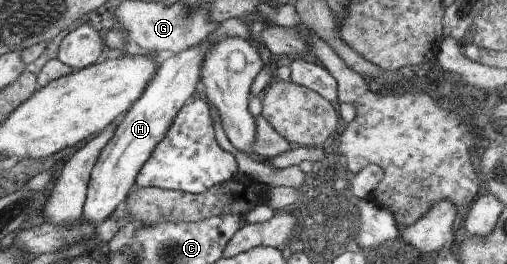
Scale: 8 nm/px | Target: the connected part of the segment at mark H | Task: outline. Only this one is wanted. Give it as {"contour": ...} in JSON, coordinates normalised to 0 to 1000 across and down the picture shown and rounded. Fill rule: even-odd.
{"contour":[[[460,64],[434,83],[424,117],[385,174],[347,201],[323,231],[310,261],[306,288],[280,348],[276,375],[260,394],[247,436],[233,455],[223,523],[201,568],[179,655],[172,716],[172,750],[164,777],[160,826],[178,852],[195,856],[225,803],[237,765],[245,765],[252,735],[268,708],[266,678],[280,629],[298,598],[304,561],[335,489],[343,447],[367,398],[394,307],[396,261],[412,186],[432,167],[444,140],[471,140],[495,152],[499,83],[481,64]]]}

